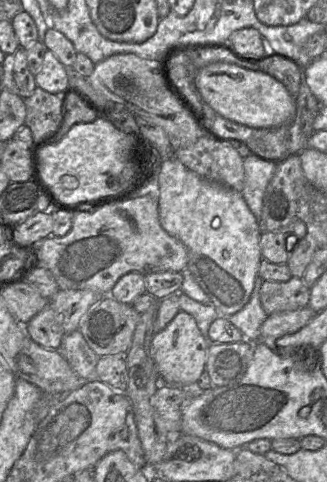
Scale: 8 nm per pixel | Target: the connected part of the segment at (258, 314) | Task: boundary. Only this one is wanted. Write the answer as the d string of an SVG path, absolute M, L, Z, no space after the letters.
M258 276L248 303L239 312L228 317L229 321L242 332L243 340L258 342L261 339L261 327L268 316L260 300L262 282Z

